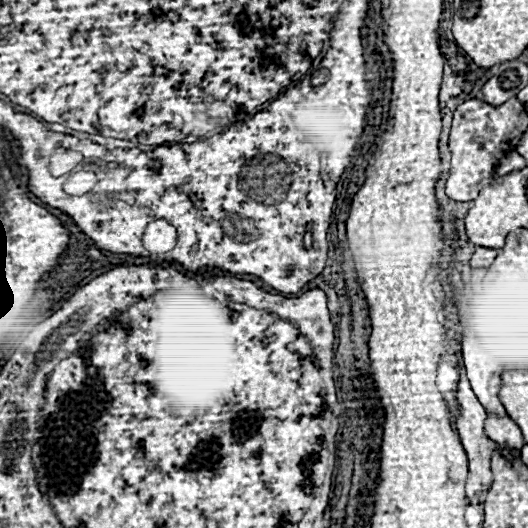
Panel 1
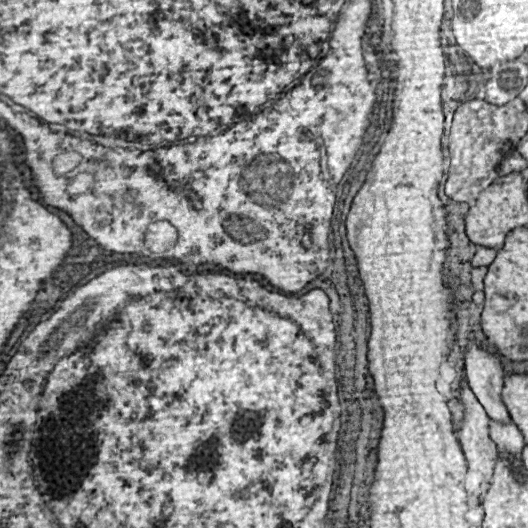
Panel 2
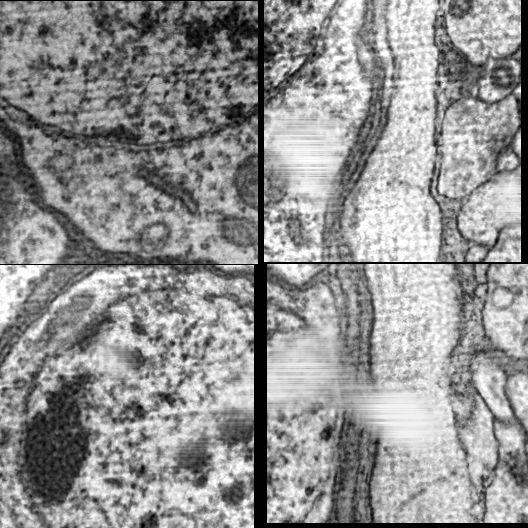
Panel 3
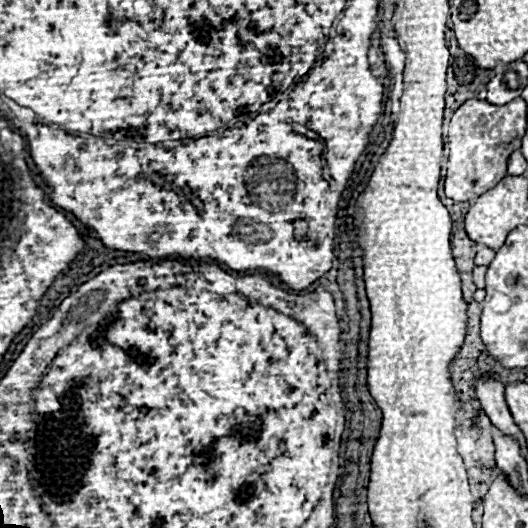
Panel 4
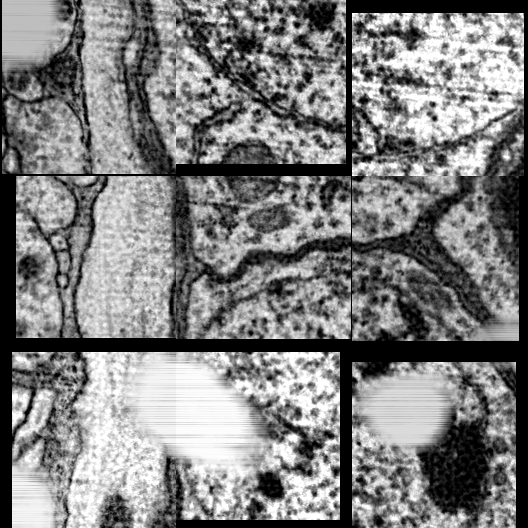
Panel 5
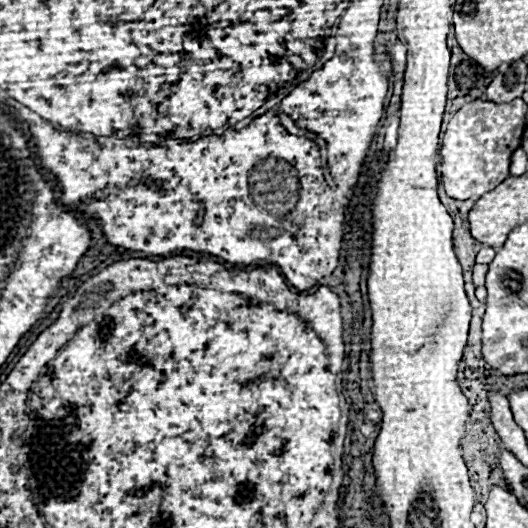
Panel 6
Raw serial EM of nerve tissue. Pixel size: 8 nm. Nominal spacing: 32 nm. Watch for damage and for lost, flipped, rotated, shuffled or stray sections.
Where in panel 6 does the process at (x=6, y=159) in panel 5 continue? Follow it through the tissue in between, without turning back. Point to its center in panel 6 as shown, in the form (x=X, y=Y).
(x=518, y=165)

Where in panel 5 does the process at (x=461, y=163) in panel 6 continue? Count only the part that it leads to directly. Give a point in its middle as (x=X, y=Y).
(x=45, y=134)

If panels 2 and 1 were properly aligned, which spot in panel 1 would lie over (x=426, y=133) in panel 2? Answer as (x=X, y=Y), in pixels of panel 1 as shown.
(x=426, y=133)

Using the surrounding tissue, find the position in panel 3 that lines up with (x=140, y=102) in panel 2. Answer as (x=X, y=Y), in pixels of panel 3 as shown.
(x=134, y=103)

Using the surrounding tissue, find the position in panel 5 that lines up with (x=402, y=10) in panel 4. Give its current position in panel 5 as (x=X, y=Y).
(x=126, y=8)

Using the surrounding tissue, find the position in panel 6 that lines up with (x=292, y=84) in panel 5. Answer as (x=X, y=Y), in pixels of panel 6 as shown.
(x=228, y=97)

